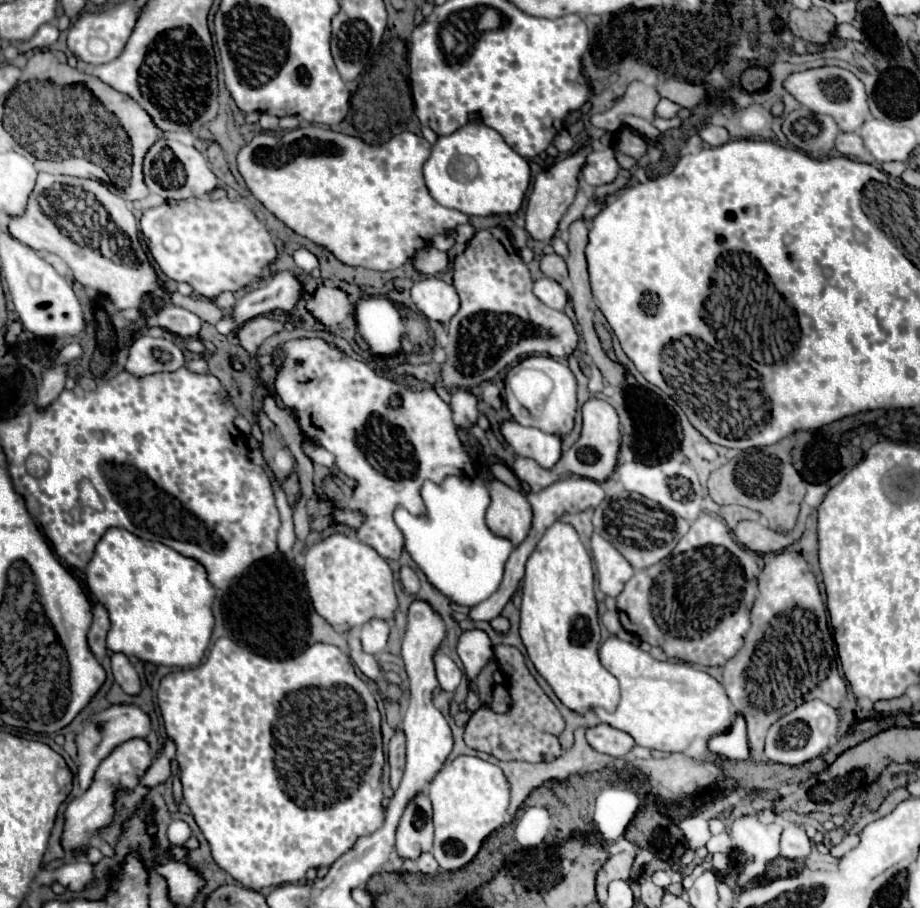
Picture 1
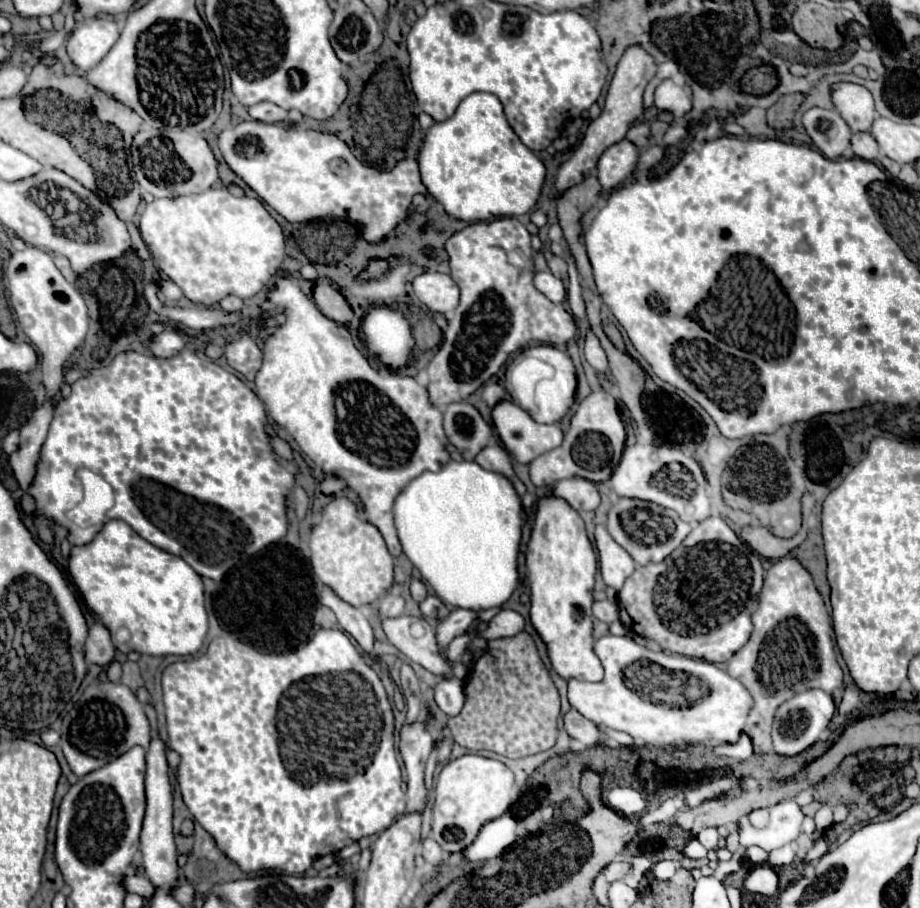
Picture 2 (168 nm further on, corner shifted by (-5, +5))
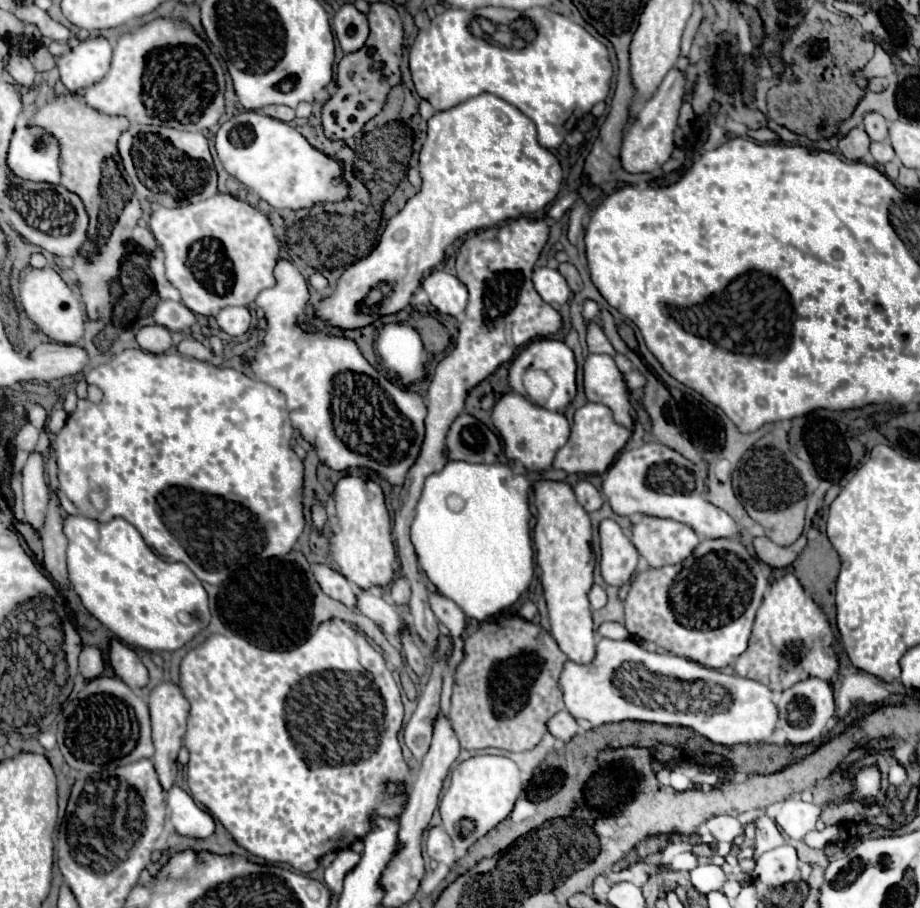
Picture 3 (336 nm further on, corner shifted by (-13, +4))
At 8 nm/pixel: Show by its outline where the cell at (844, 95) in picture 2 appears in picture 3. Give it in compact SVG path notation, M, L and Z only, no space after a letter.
M868 112L868 114L864 114L862 124L864 124L864 130L870 136L870 140L874 140L874 142L886 140L888 122L884 120L884 116L880 116L878 112Z

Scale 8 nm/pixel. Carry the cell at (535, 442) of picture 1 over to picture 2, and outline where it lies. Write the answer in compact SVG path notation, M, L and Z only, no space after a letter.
M500 401L494 409L492 409L492 421L496 427L496 433L500 437L500 441L504 443L504 449L518 461L528 465L532 459L536 459L538 455L556 449L562 443L562 429L558 427L558 423L552 425L544 425L544 423L536 423L534 419L530 419L530 415L518 407L512 401Z

